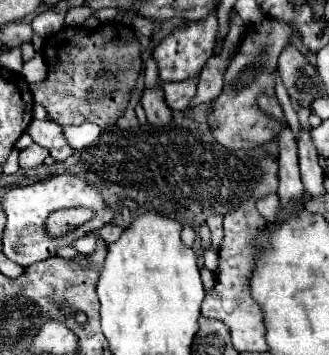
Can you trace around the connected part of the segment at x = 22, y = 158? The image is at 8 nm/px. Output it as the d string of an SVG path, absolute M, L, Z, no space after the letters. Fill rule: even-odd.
M31 145L27 149L23 149L19 153L19 167L21 169L31 169L31 167L39 167L43 163L43 159L47 157L47 149L43 149L41 145Z

